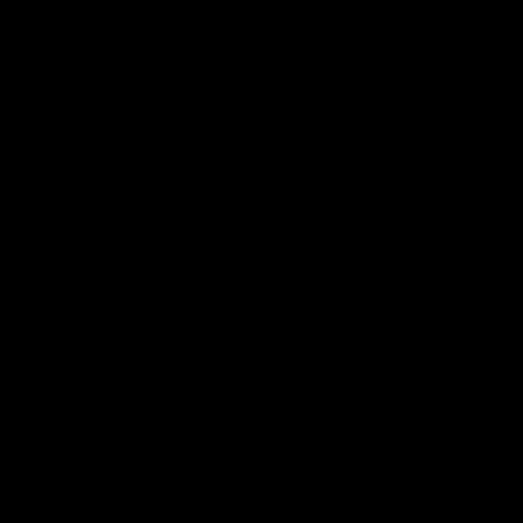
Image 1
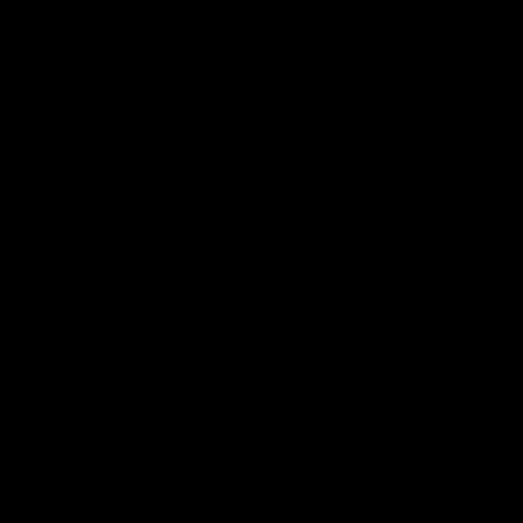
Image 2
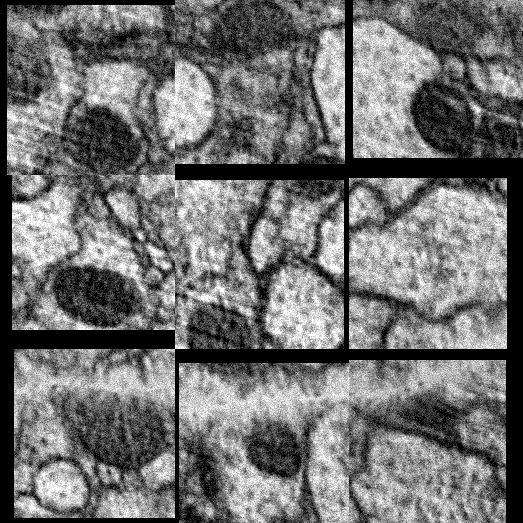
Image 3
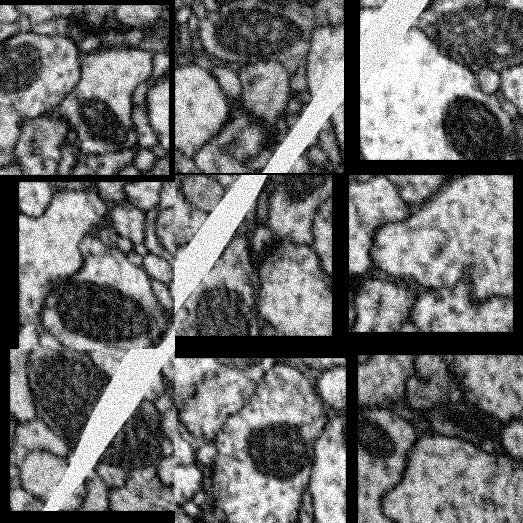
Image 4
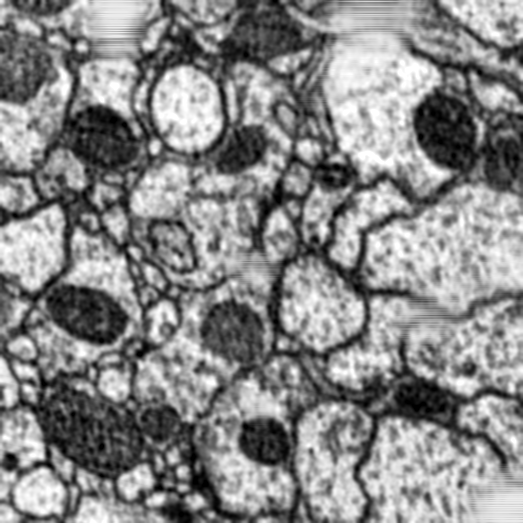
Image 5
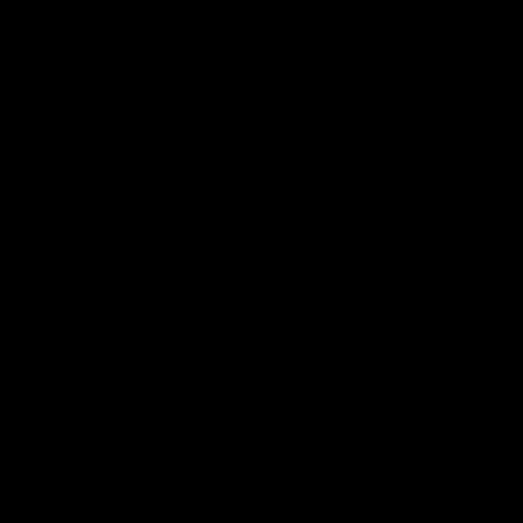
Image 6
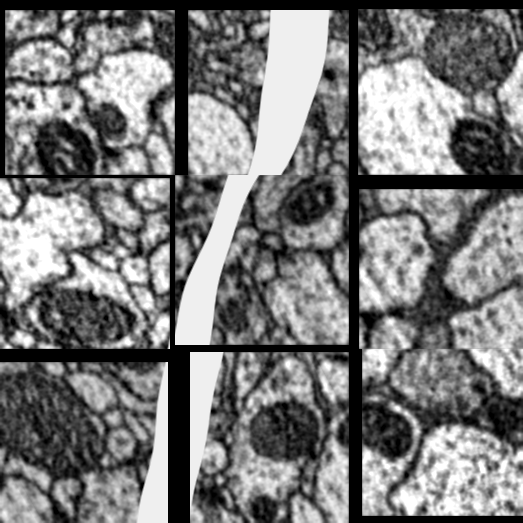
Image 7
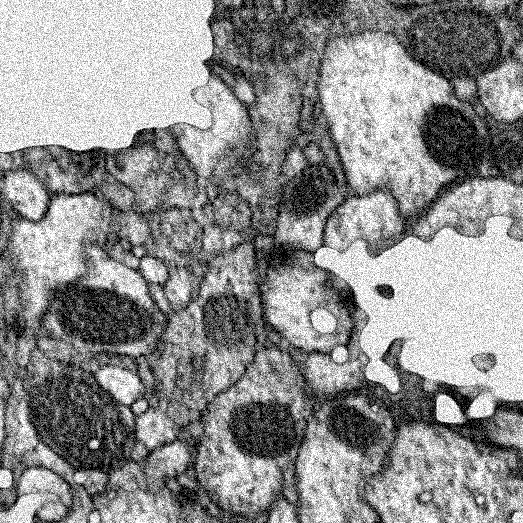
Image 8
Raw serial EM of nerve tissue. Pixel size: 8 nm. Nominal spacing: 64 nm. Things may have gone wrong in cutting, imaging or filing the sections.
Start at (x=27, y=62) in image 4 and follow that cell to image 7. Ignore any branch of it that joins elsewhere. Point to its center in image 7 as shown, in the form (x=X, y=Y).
(x=45, y=61)

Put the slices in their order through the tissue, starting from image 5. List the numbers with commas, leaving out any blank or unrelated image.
5, 3, 4, 8, 7

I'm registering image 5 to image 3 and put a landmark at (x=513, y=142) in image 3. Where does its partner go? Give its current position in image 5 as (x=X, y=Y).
(x=516, y=157)

